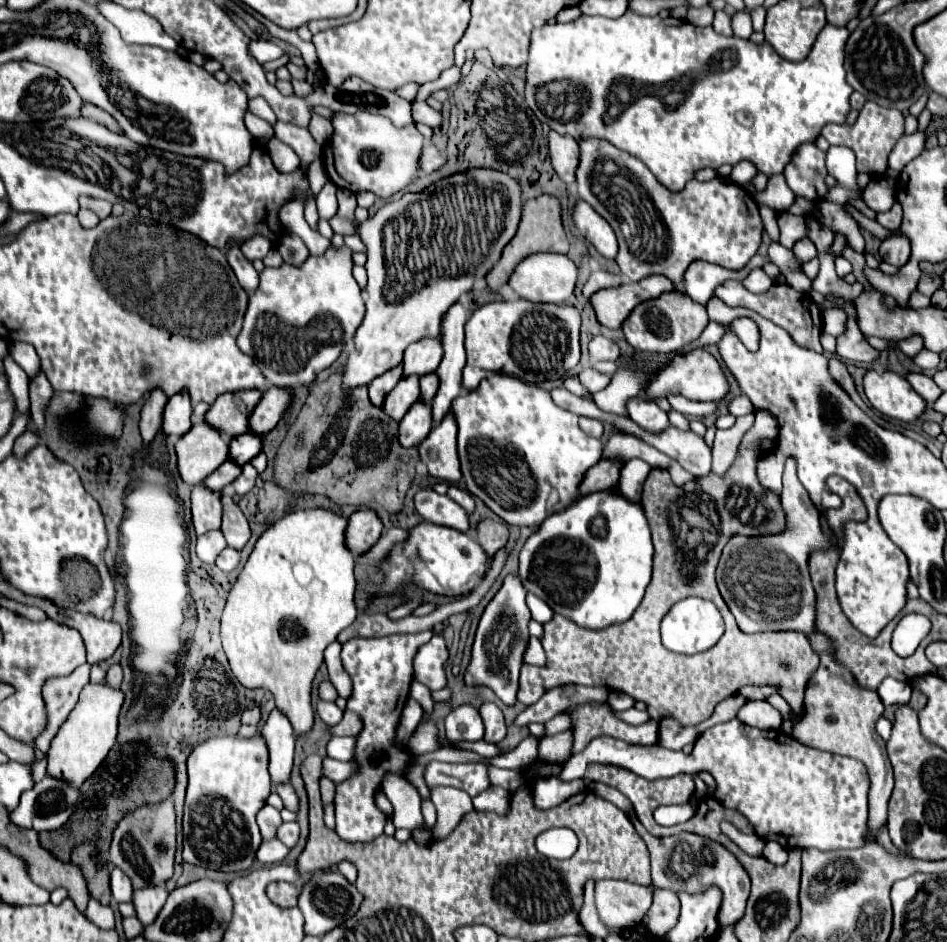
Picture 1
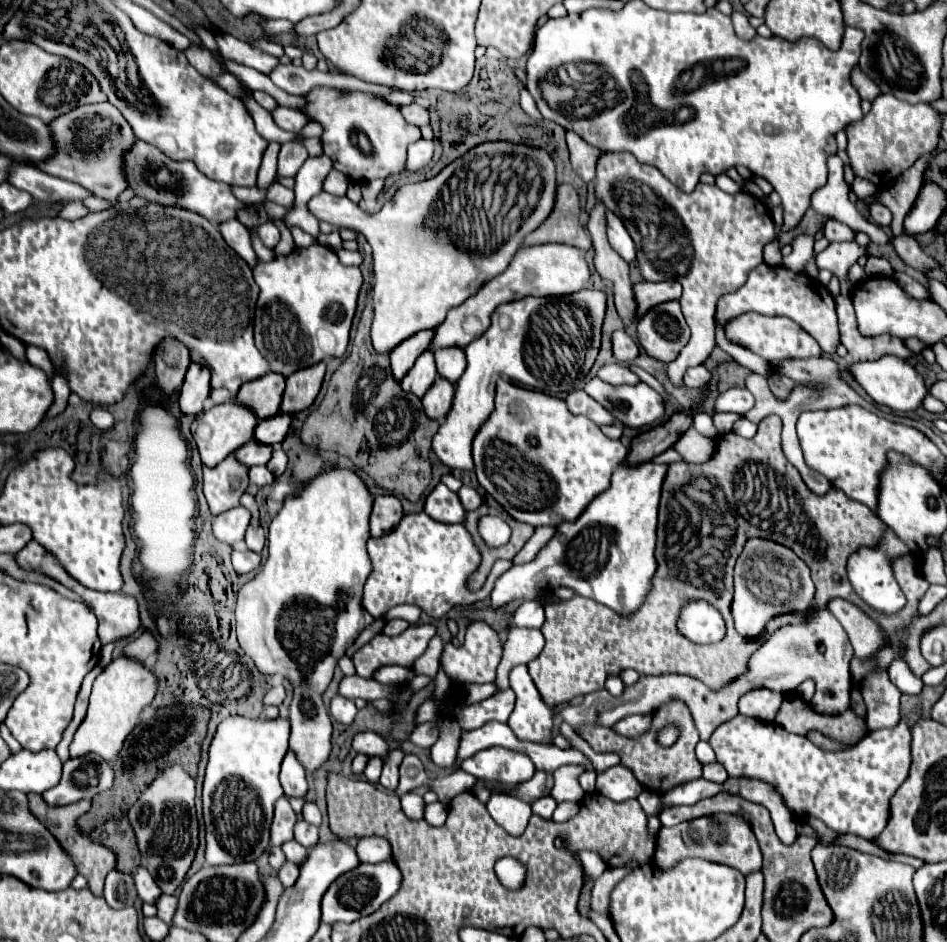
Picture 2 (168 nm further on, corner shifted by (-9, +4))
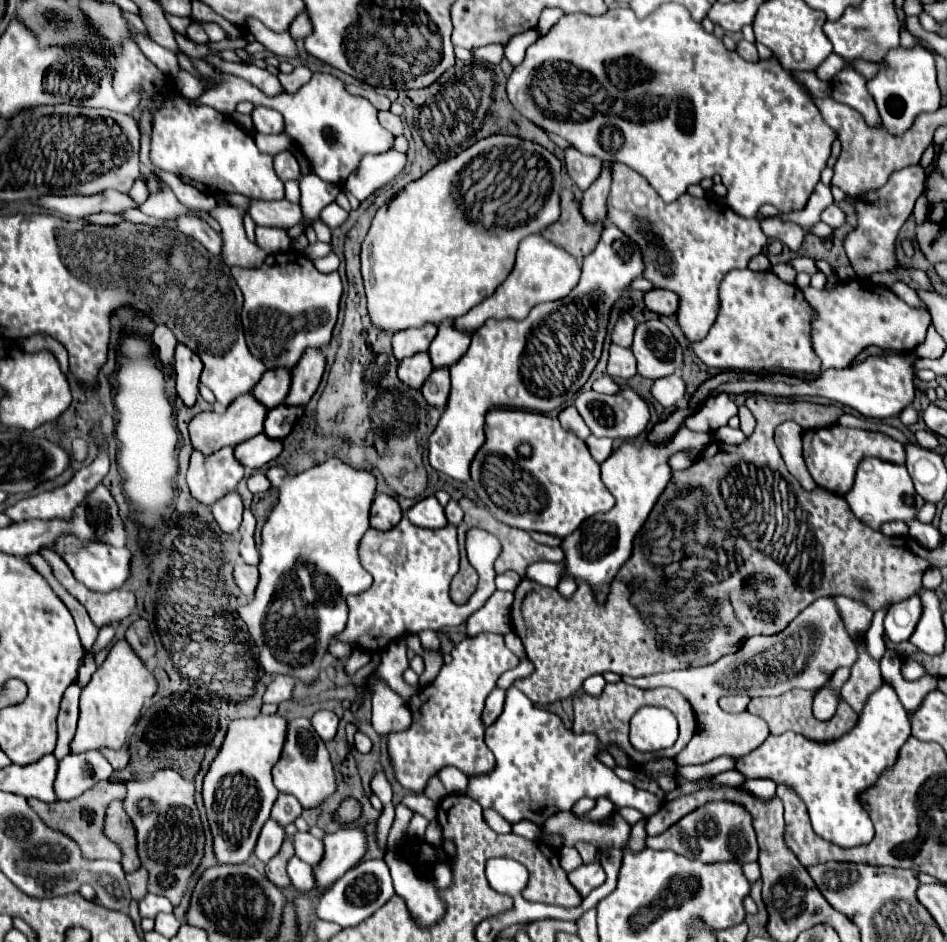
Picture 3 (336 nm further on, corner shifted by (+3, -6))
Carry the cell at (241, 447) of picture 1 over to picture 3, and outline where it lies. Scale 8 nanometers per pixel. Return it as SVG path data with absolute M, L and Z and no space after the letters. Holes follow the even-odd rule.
M278 405L268 411L266 421L264 421L264 435L270 435L270 439L284 439L294 423L302 417L304 407L286 407Z

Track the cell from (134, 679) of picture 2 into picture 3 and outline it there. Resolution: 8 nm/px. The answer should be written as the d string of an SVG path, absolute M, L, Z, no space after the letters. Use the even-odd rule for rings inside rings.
M120 639L108 653L106 661L92 675L90 683L80 695L80 719L76 735L70 743L70 753L84 753L90 749L122 749L132 725L140 717L140 709L148 697L156 693L154 675L134 655L130 645Z

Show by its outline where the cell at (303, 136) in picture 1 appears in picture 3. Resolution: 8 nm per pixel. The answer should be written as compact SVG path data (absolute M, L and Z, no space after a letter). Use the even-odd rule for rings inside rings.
M254 107L252 111L252 121L254 121L254 129L258 133L266 133L266 135L278 135L284 133L284 119L278 111L274 109L266 109L266 107Z

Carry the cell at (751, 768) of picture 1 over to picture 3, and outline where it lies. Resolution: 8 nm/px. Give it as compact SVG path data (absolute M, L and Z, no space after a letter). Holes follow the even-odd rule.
M882 683L882 687L866 701L856 727L838 741L816 743L792 731L770 735L748 755L734 759L734 769L746 779L772 779L776 785L792 787L808 809L812 829L822 839L840 847L856 847L870 843L874 837L874 827L860 803L860 793L874 787L882 773L894 765L898 751L908 737L908 713L892 687Z

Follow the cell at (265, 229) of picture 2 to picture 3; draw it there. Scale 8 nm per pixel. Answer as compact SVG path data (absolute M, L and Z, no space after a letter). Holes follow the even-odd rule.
M256 227L256 243L268 255L288 251L288 247L290 247L290 239L288 239L286 231L272 229L272 227Z

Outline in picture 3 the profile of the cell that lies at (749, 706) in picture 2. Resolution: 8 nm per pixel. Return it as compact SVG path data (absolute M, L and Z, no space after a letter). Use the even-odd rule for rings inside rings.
M736 695L736 697L722 697L720 699L720 707L726 713L744 713L748 703L750 703L748 695Z

